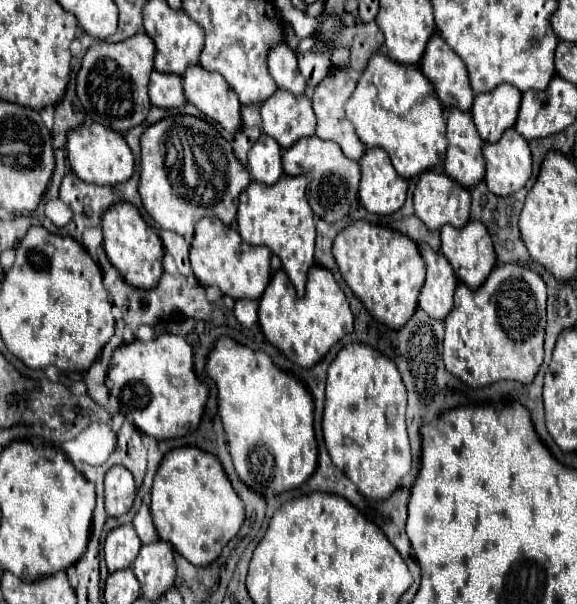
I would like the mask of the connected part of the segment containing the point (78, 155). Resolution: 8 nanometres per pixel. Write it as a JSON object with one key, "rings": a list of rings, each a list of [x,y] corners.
{"rings":[[[89,123],[81,125],[79,129],[69,131],[67,135],[67,159],[71,165],[71,171],[85,183],[95,183],[95,185],[117,185],[125,183],[133,175],[133,153],[129,145],[125,143],[123,135],[117,131]]]}

